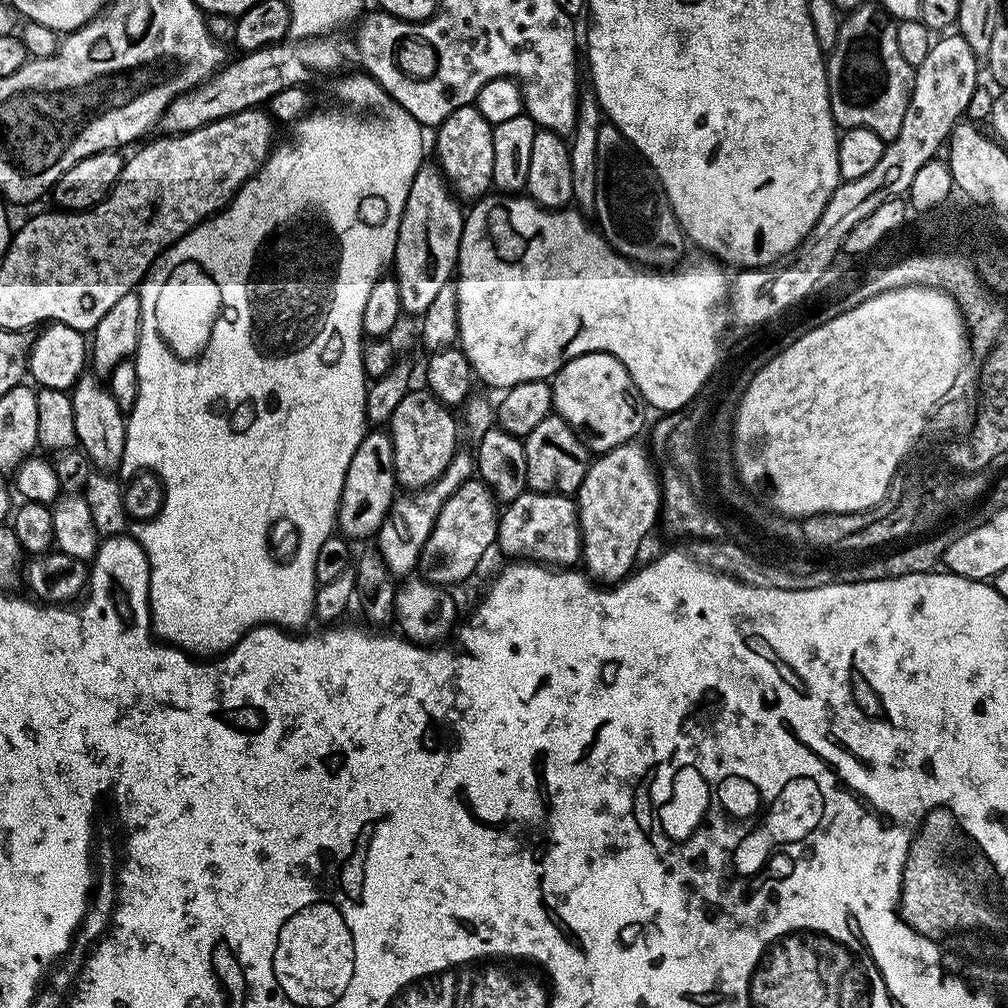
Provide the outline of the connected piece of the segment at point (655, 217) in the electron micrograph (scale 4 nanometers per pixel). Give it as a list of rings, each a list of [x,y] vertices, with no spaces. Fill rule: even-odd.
[[[611,122],[601,123],[598,130],[595,216],[598,231],[605,242],[634,264],[653,270],[671,270],[685,259],[686,237],[658,174],[629,142],[626,134],[622,134],[622,130]]]

